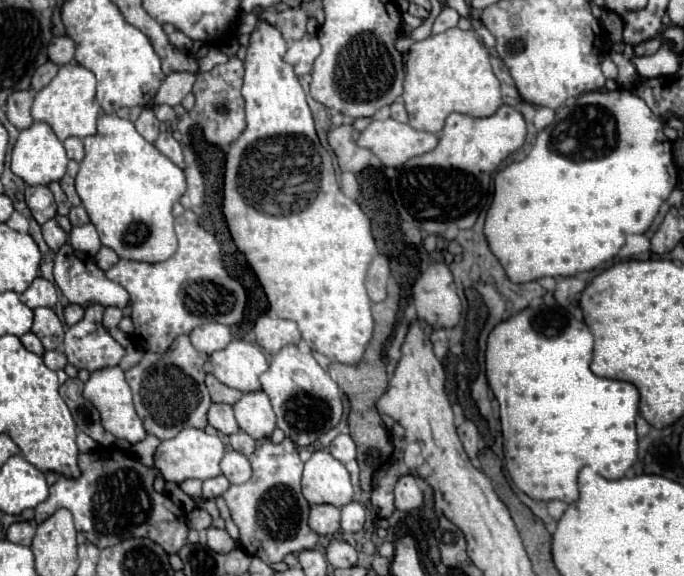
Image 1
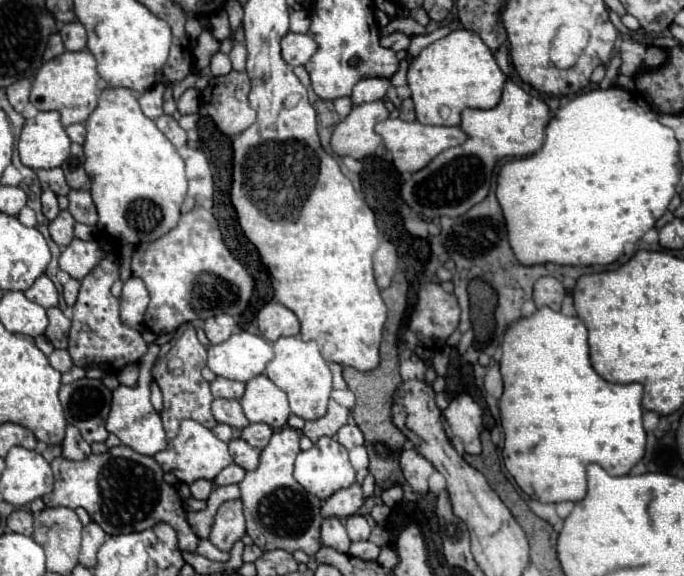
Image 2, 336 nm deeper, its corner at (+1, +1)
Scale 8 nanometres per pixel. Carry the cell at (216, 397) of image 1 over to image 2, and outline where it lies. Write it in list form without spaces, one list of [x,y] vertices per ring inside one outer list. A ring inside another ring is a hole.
[[[215,378],[211,382],[211,394],[215,398],[235,398],[239,400],[245,392],[245,384],[243,382],[235,382],[235,380],[227,380],[227,378]]]

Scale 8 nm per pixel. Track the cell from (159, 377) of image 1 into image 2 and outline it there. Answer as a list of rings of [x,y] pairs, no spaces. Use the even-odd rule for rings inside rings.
[[[189,322],[182,324],[175,332],[175,338],[160,348],[157,360],[152,367],[151,375],[161,392],[163,392],[163,426],[167,432],[167,438],[175,438],[179,432],[179,424],[185,418],[201,422],[205,428],[215,428],[217,420],[211,414],[211,390],[209,382],[202,376],[202,369],[207,365],[207,348],[197,338],[196,330]],[[192,339],[192,340],[190,340]],[[190,350],[190,351],[189,351]],[[180,364],[186,364],[179,368]]]

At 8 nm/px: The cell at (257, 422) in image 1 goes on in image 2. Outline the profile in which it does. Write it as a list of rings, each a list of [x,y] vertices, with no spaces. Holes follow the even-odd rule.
[[[263,374],[247,382],[241,406],[249,422],[265,422],[273,426],[273,430],[283,428],[291,414],[287,394]]]

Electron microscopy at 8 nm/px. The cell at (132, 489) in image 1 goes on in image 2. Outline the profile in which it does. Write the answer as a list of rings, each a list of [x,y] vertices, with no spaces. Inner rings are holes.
[[[119,444],[109,448],[105,454],[91,454],[79,462],[57,456],[51,466],[55,474],[55,488],[51,494],[43,496],[45,506],[83,506],[107,534],[141,532],[159,522],[167,522],[177,532],[181,552],[197,550],[199,538],[193,534],[187,522],[183,500],[177,490],[163,480],[163,470],[155,458],[137,454],[135,450]]]

